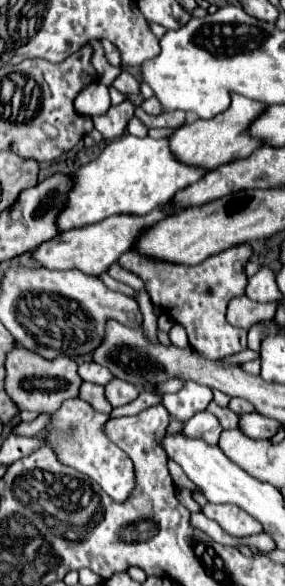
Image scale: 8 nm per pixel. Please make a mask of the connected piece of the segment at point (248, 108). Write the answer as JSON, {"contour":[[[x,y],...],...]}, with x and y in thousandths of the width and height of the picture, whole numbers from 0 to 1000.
{"contour":[[[818,162],[818,172],[789,193],[768,193],[761,200],[747,200],[733,206],[691,203],[677,210],[649,210],[628,220],[614,220],[593,230],[593,254],[635,278],[705,285],[719,292],[747,292],[768,282],[789,282],[789,278],[811,278],[832,271],[860,271],[860,268],[874,268],[881,258],[895,258],[909,251],[902,241],[888,241],[881,234],[860,230],[860,220],[923,186],[930,186],[930,179],[916,179],[902,172],[874,172],[867,166]]]}

